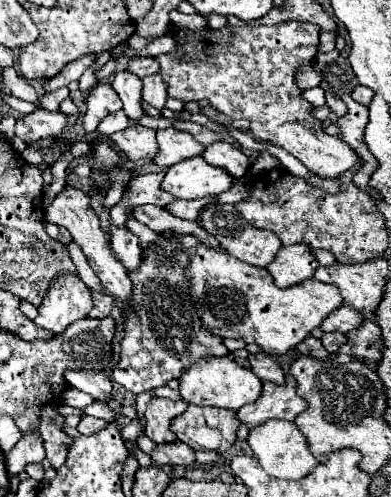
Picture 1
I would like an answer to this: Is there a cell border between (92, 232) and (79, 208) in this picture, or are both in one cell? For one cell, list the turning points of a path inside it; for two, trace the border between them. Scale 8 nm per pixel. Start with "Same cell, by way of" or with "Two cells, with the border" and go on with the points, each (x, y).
Same cell, by way of (91, 232)

